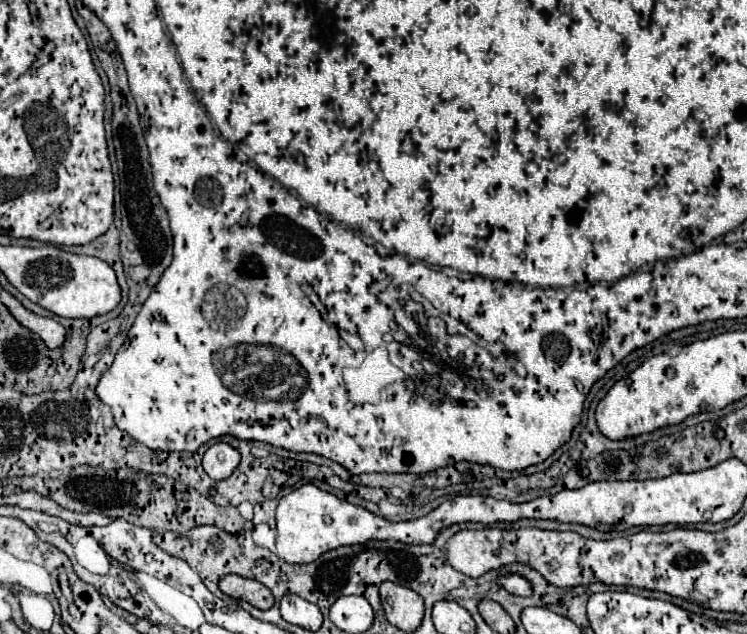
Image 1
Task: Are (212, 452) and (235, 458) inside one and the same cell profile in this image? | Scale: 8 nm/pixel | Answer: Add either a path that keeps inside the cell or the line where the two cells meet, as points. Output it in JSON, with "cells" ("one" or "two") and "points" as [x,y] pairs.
{"cells":"one","points":[[225,450]]}

